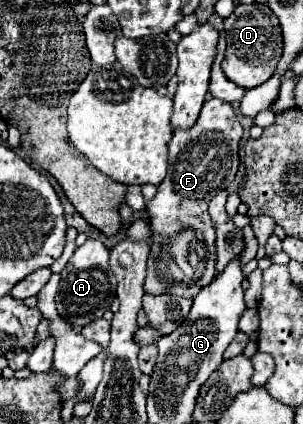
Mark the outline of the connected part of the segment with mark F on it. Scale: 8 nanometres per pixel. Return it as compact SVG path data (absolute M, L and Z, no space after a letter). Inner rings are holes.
M219 98L207 100L201 114L191 128L179 128L169 142L169 168L165 180L159 184L153 200L147 202L147 214L151 222L151 252L147 258L145 292L175 294L193 298L203 286L215 278L215 228L211 224L207 206L215 192L227 190L239 168L239 140L243 126L229 102ZM169 264L175 264L187 280L163 280L169 274Z

